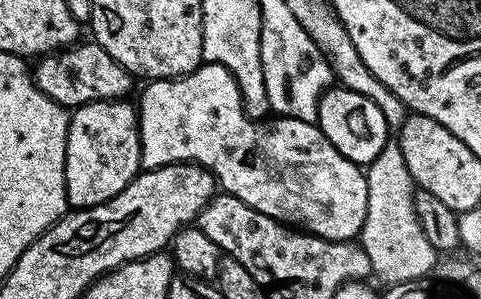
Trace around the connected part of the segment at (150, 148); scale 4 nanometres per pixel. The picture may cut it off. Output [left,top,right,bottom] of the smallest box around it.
[138,61,369,242]

